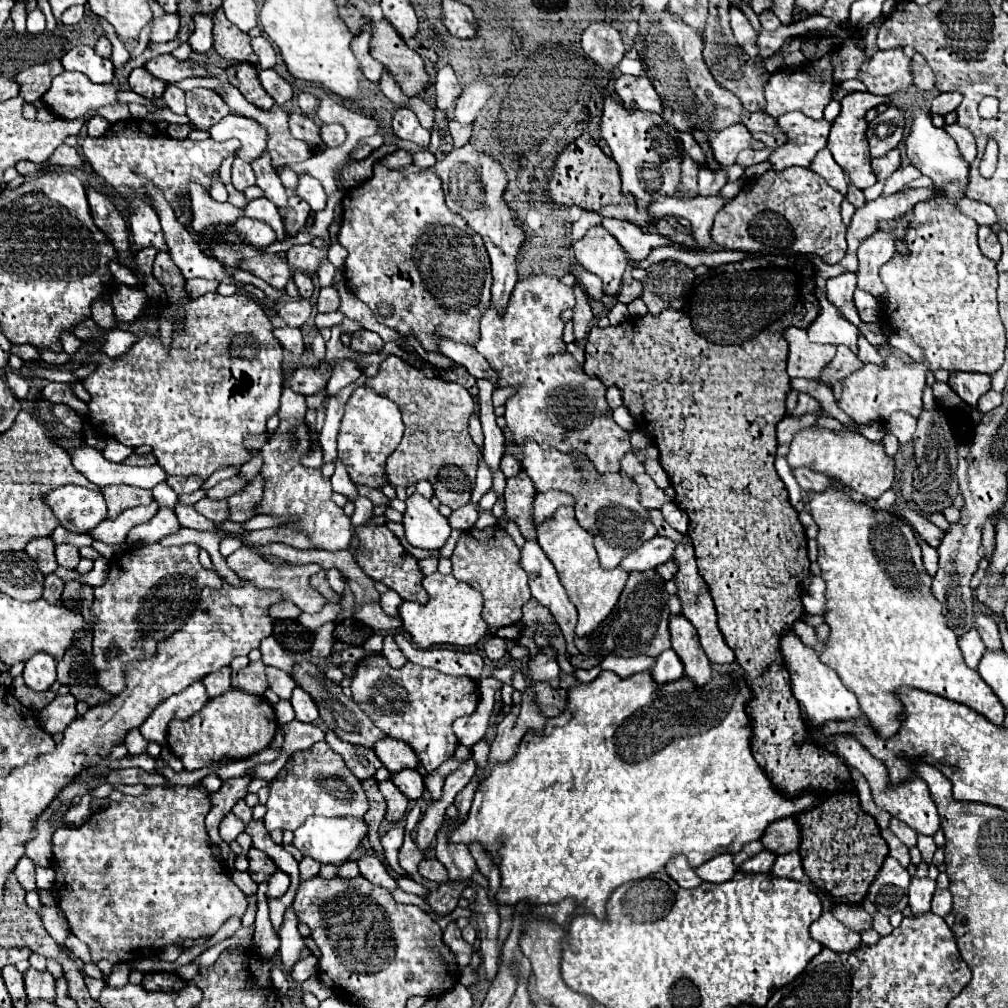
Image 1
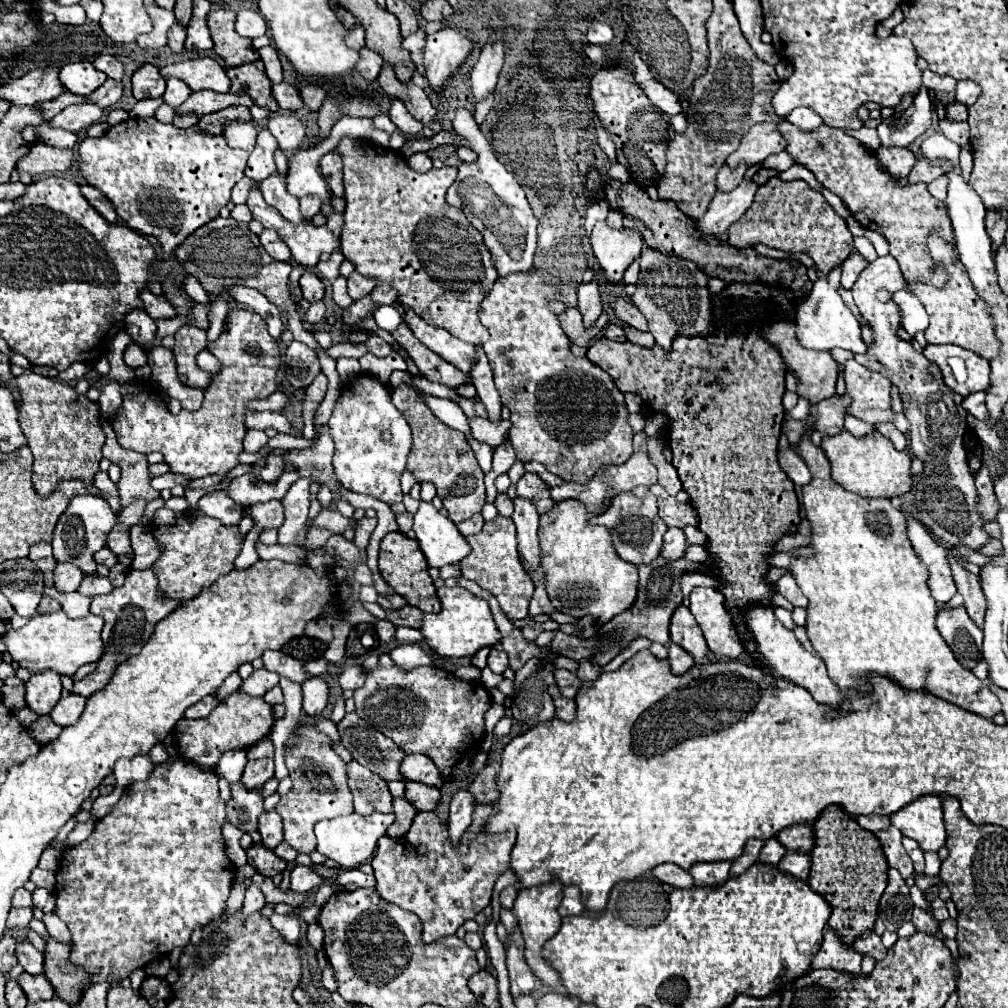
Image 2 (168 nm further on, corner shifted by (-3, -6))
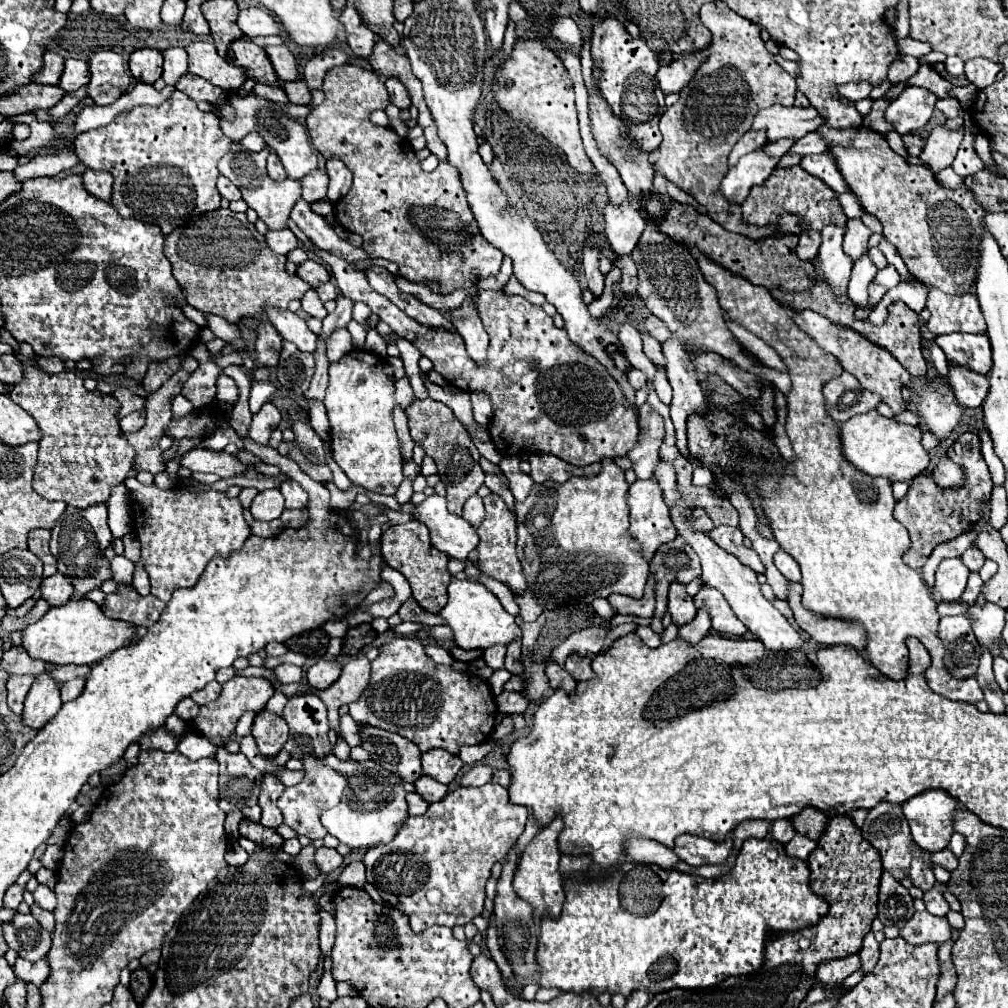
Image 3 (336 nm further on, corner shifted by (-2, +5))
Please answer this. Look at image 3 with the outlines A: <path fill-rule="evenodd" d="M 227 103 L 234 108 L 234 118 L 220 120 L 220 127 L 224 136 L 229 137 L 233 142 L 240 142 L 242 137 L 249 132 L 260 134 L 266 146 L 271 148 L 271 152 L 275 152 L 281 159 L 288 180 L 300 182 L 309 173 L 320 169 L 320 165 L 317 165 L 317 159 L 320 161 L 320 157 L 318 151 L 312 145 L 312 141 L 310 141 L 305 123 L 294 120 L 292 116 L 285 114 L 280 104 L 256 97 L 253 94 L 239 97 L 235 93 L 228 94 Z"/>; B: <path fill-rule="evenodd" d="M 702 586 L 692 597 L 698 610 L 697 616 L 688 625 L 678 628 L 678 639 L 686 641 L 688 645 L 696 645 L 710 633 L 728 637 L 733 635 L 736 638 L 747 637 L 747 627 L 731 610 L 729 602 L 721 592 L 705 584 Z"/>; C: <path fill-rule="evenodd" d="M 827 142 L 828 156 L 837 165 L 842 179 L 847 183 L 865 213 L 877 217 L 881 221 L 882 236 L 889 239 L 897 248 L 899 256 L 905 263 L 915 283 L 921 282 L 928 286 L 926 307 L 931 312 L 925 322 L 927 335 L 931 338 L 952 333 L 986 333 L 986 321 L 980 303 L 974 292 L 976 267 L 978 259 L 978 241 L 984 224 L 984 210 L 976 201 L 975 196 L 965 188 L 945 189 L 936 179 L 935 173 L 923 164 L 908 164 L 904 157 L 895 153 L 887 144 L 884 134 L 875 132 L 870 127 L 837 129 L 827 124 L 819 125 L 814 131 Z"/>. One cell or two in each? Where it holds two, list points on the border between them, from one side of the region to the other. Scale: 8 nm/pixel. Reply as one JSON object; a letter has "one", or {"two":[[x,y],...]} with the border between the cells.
{"A":"one","B":{"two":[[698,610],[703,608],[708,614],[712,632]]},"C":{"two":[[928,286],[936,286],[950,294],[955,294],[962,289],[970,289],[972,291]]}}

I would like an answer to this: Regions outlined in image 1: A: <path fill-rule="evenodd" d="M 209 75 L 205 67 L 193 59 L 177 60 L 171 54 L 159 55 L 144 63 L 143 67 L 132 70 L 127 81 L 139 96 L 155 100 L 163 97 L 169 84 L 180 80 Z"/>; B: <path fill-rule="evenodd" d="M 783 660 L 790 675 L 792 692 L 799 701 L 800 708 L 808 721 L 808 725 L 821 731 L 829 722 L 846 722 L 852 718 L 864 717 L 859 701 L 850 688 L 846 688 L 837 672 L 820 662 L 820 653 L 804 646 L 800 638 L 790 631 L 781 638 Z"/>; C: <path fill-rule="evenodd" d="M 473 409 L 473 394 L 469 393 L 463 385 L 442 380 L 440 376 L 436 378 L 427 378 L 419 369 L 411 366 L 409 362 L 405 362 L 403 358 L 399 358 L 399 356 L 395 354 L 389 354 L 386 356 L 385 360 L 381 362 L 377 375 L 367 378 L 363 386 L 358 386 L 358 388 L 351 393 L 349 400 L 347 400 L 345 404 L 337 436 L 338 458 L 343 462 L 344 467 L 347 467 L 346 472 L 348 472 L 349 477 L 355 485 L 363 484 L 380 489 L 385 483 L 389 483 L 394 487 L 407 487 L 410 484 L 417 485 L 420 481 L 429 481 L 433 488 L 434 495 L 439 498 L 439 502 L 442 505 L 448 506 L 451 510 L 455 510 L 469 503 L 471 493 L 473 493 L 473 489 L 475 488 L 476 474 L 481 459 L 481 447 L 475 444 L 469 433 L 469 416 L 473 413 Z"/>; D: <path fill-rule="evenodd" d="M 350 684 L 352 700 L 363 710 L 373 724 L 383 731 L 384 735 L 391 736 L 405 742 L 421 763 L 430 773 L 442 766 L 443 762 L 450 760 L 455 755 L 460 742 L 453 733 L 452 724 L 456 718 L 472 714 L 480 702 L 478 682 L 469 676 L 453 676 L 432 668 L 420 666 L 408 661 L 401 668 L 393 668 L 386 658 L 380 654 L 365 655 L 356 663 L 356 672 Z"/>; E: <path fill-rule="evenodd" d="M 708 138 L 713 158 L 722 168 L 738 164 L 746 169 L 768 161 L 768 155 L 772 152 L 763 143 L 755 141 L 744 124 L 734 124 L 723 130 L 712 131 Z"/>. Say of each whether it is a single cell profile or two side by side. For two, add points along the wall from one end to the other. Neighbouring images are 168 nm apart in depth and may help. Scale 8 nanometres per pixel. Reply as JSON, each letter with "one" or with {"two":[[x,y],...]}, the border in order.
{"A":{"two":[[142,67],[155,77],[167,85]]},"B":"one","C":{"two":[[364,386],[390,399],[398,407],[403,422],[402,438],[385,460],[386,482]]},"D":"one","E":{"two":[[764,147],[744,149],[736,157],[736,163]]}}

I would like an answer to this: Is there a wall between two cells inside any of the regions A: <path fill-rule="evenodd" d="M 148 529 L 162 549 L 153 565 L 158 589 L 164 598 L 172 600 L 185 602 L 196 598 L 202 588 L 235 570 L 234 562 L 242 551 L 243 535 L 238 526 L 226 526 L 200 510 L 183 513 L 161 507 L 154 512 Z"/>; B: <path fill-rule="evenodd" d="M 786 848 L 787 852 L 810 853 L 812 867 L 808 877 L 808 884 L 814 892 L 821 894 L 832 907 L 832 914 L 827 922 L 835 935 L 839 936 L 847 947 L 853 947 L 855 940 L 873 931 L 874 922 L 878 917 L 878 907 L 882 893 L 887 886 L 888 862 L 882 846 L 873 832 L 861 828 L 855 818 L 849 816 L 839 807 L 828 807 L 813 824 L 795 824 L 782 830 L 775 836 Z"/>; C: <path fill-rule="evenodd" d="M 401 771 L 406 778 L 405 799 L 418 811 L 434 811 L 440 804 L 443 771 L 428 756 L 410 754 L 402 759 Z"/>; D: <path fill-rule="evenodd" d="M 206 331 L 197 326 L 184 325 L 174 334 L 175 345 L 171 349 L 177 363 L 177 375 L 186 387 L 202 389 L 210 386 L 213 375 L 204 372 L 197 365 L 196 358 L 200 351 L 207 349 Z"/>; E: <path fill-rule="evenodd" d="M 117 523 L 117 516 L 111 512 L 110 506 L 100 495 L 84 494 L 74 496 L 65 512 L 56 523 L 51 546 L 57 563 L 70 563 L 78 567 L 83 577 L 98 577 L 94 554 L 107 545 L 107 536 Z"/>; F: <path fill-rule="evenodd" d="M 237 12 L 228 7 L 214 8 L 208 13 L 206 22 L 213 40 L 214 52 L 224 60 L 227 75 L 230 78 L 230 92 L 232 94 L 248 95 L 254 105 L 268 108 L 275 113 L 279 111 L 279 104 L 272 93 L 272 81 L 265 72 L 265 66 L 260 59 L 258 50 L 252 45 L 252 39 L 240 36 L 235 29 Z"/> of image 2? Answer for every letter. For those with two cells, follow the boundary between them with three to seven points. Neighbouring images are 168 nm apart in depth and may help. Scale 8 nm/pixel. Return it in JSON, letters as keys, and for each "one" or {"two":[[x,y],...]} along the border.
{"A":"one","B":{"two":[[813,824],[814,845],[808,852]]},"C":{"two":[[406,781],[410,779],[439,789]]},"D":"one","E":"one","F":{"two":[[259,59],[243,63],[227,68]]}}

